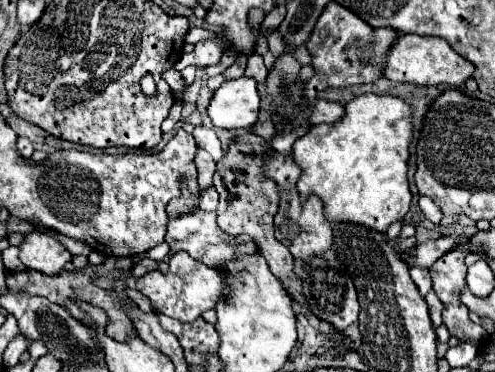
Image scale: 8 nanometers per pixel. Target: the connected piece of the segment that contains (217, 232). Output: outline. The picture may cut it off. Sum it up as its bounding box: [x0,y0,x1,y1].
[165,210,257,266]

